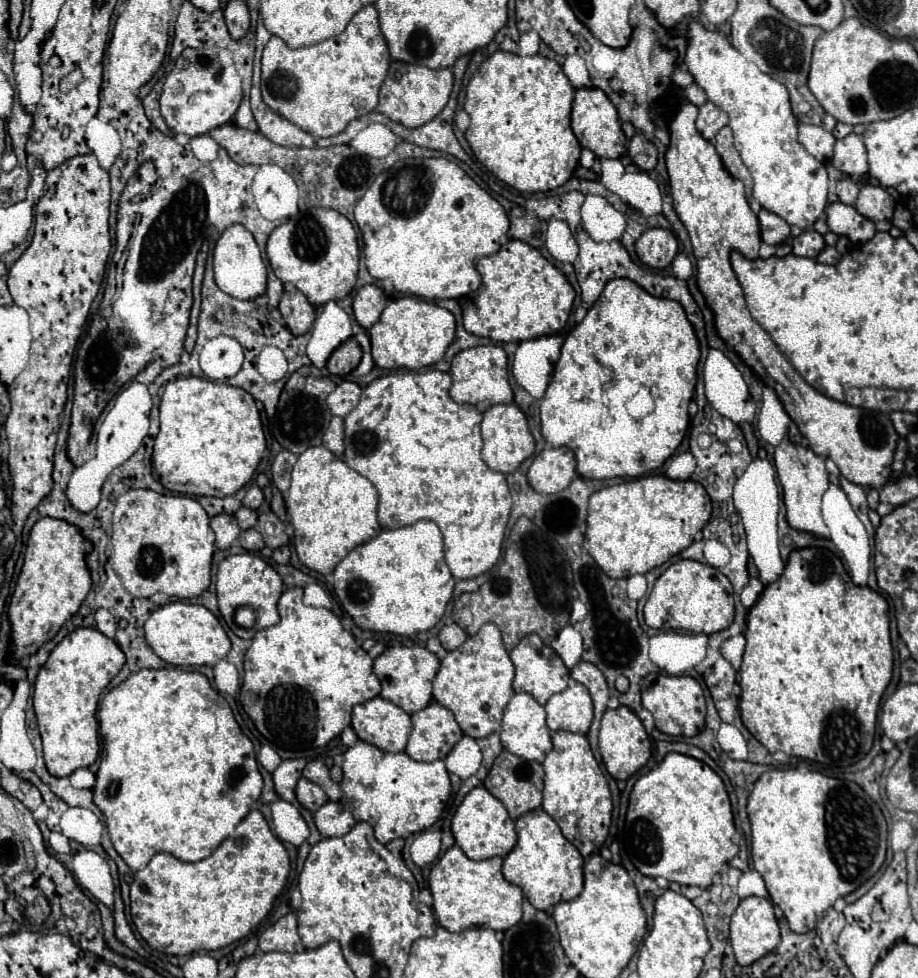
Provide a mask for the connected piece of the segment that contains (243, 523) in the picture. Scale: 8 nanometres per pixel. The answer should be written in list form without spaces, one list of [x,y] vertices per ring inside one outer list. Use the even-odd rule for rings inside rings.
[[[246,506],[238,508],[234,516],[236,516],[236,520],[238,520],[238,526],[240,526],[242,530],[248,530],[248,528],[254,528],[254,526],[256,526],[256,522],[258,522],[258,514],[256,514],[254,510],[246,508]]]

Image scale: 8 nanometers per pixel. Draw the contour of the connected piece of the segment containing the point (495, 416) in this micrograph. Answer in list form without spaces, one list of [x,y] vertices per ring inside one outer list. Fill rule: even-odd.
[[[496,404],[490,406],[484,412],[484,420],[482,420],[482,440],[484,440],[484,448],[482,448],[482,458],[484,462],[498,472],[510,474],[514,472],[522,460],[526,460],[532,452],[534,452],[534,438],[528,430],[528,422],[524,412],[514,404]]]

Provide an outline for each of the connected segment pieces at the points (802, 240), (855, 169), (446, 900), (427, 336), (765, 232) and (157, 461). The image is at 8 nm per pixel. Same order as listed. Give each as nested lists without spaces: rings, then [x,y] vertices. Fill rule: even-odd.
[[[810,230],[810,232],[804,232],[804,234],[796,236],[796,238],[792,238],[792,252],[796,256],[816,258],[824,248],[826,248],[824,238],[816,230]]]
[[[850,134],[842,140],[836,140],[834,154],[832,154],[832,166],[842,170],[848,176],[862,176],[868,172],[868,160],[866,160],[866,146],[858,134]]]
[[[452,846],[446,850],[446,854],[434,864],[432,872],[430,872],[430,880],[428,880],[428,888],[432,892],[434,914],[436,920],[442,928],[446,928],[448,932],[460,932],[466,928],[492,928],[492,930],[508,930],[514,924],[520,922],[522,918],[522,890],[518,886],[514,886],[512,882],[508,882],[502,876],[502,858],[494,856],[488,860],[470,860],[458,846]]]
[[[412,296],[390,300],[380,320],[368,330],[374,364],[388,370],[398,368],[420,370],[424,366],[436,364],[438,360],[442,360],[444,352],[452,344],[454,328],[456,328],[454,316],[442,306]]]
[[[760,210],[758,220],[760,220],[762,242],[772,244],[772,246],[780,246],[780,244],[784,244],[786,240],[792,238],[788,222],[782,220],[778,214],[772,214],[768,210]]]
[[[180,376],[166,384],[160,398],[160,432],[152,454],[154,475],[158,476],[164,488],[188,496],[230,496],[252,479],[264,450],[266,440],[260,412],[246,390],[198,376]]]

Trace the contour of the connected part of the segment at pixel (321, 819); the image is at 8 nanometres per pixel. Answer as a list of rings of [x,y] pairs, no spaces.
[[[326,802],[314,814],[314,822],[322,836],[344,836],[356,824],[350,810],[346,810],[340,802]]]

